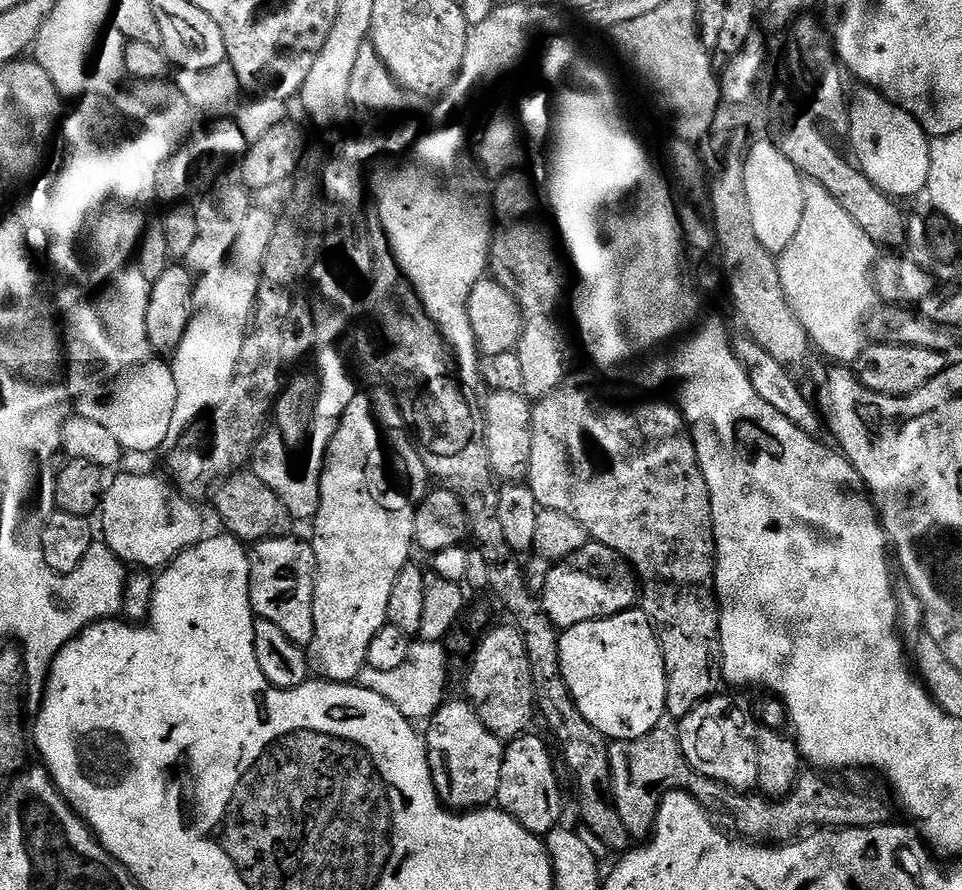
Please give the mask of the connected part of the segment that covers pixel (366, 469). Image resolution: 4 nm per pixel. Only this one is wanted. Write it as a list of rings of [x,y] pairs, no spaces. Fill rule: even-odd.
[[[357,391],[354,402],[350,402],[350,406],[346,406],[346,414],[342,418],[342,422],[338,426],[338,430],[334,434],[334,438],[328,447],[327,456],[323,457],[322,464],[324,469],[319,469],[320,477],[320,505],[318,506],[318,514],[314,523],[311,525],[312,536],[310,535],[310,543],[314,554],[316,555],[316,585],[314,586],[314,638],[306,645],[306,655],[311,671],[317,677],[330,680],[334,684],[350,684],[359,677],[361,670],[368,663],[368,651],[370,650],[370,642],[374,638],[374,634],[378,634],[378,630],[382,630],[382,626],[388,623],[388,607],[390,606],[390,590],[394,590],[394,582],[398,578],[398,574],[410,562],[408,556],[414,552],[414,518],[416,517],[416,508],[422,503],[426,493],[430,488],[430,477],[422,458],[416,452],[416,445],[408,431],[404,427],[404,420],[400,416],[400,407],[396,405],[396,397],[391,391],[384,392],[364,392]]]

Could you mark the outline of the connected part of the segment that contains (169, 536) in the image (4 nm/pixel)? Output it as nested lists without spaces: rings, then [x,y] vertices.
[[[124,472],[113,480],[111,477],[100,501],[98,528],[104,531],[107,551],[136,570],[163,570],[178,554],[206,536],[204,520],[192,505],[195,503],[164,480],[140,472]]]

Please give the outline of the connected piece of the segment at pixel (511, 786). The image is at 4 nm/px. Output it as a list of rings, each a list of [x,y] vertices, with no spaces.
[[[533,734],[517,736],[507,741],[502,762],[502,782],[498,782],[498,794],[495,803],[500,811],[510,814],[530,834],[541,838],[561,827],[564,816],[564,792],[560,789],[560,780],[556,777],[556,768],[552,765],[552,756],[548,748]]]

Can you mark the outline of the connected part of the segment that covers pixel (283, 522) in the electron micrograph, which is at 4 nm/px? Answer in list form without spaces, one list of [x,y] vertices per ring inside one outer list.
[[[251,470],[235,472],[217,483],[214,488],[216,512],[225,524],[227,531],[241,542],[254,545],[260,540],[273,540],[287,536],[293,531],[294,521],[286,506],[274,495],[270,486],[265,486]]]

